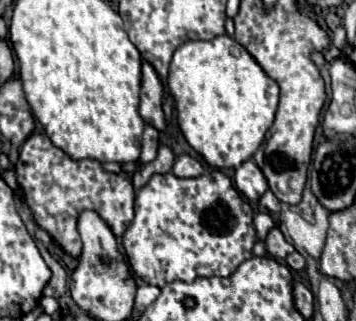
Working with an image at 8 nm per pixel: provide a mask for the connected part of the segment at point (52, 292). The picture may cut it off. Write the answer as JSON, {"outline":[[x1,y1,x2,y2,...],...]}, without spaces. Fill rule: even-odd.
{"outline":[[35,240,35,242,37,242,37,246,39,246,39,250,41,250,41,256,43,256,45,264,47,264,49,270,53,272,51,280,47,282,47,286,45,286,45,290,43,290,43,296,59,298,59,296,63,296,65,290,67,290,67,272,63,270,63,266,61,266,55,258,51,258,51,254,45,250,45,246,43,246,39,240]]}

